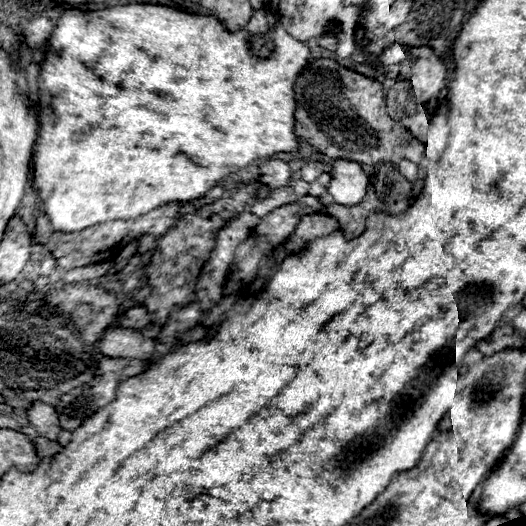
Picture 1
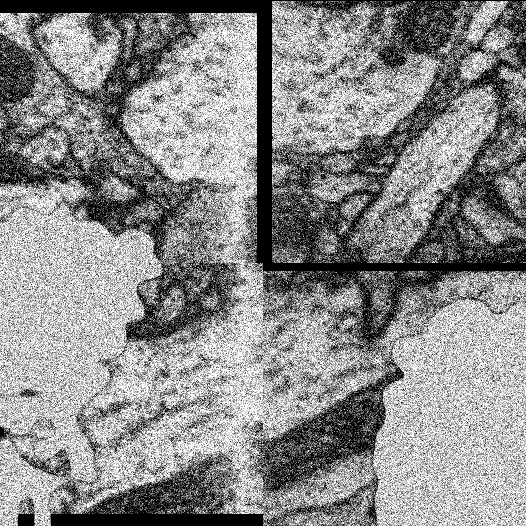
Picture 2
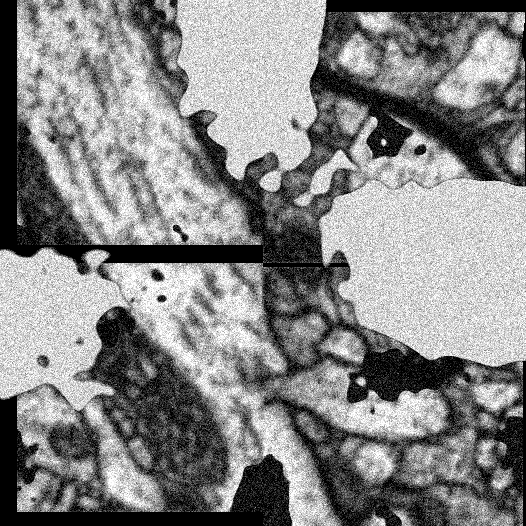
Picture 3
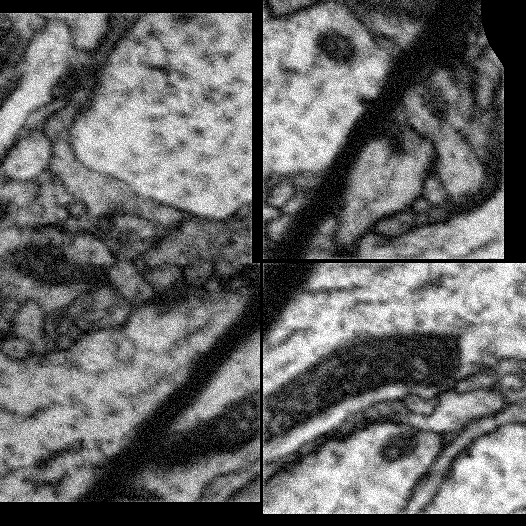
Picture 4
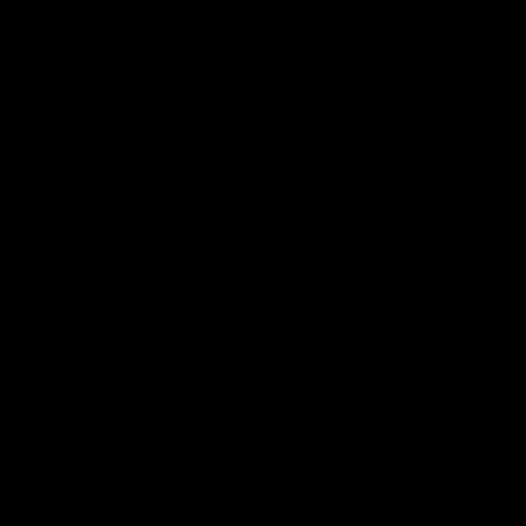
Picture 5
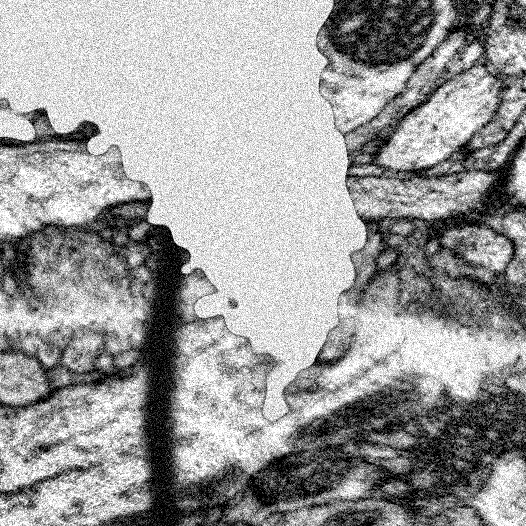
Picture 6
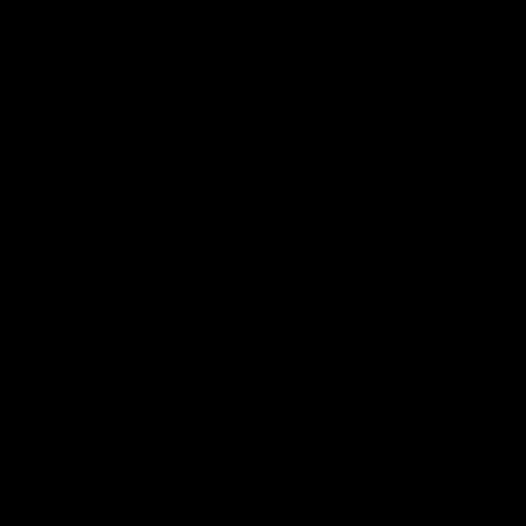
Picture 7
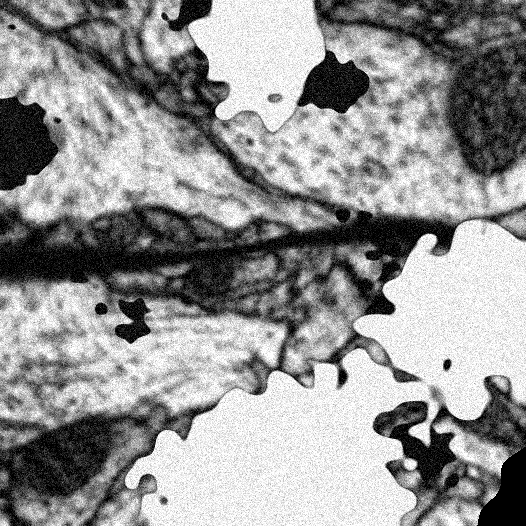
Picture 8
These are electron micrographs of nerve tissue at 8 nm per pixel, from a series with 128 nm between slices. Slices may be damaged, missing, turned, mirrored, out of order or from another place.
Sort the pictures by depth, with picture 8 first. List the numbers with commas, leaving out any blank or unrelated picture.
8, 6, 2, 3, 4, 1

